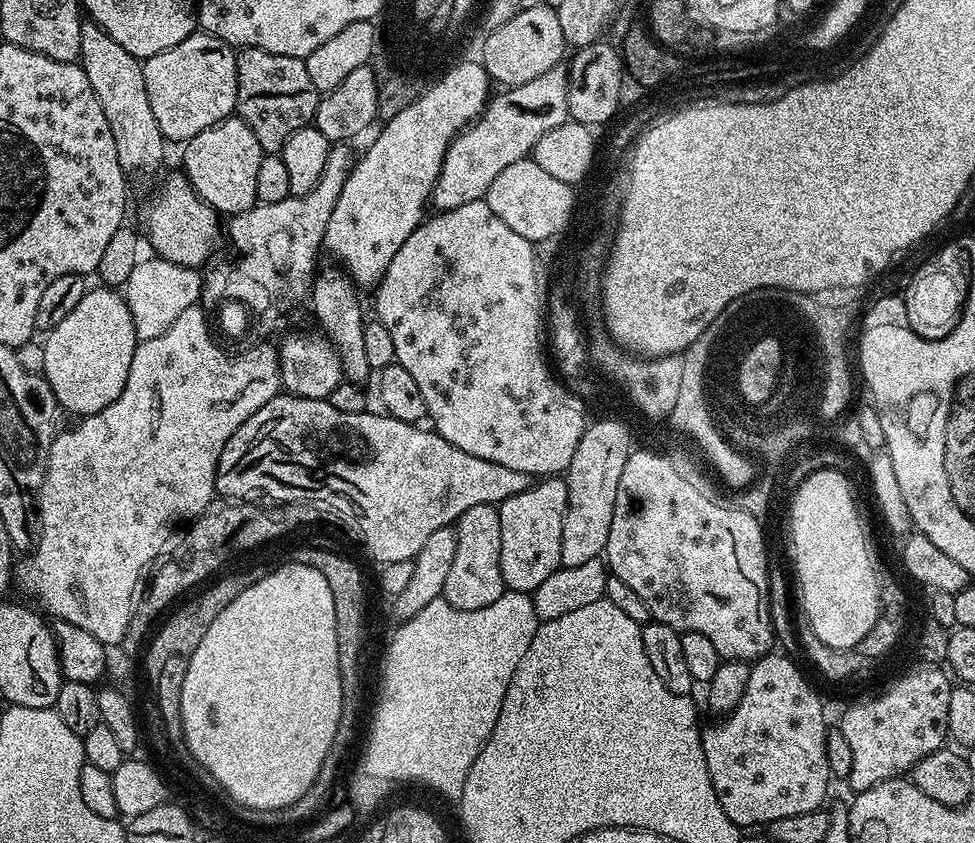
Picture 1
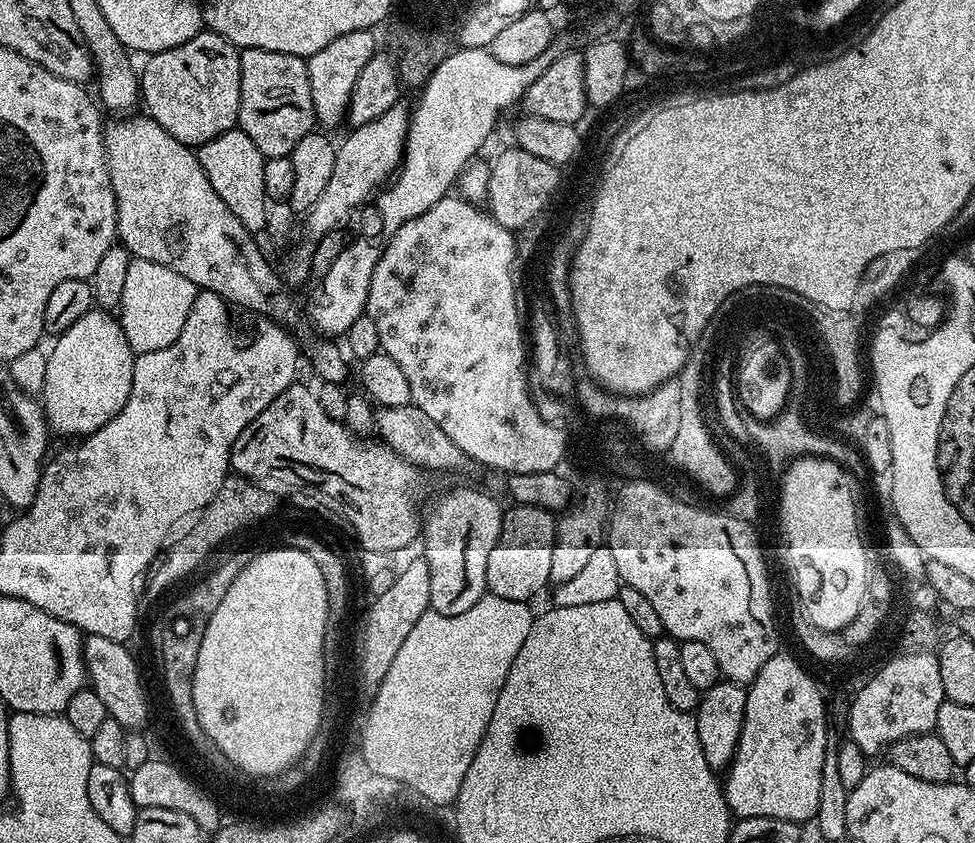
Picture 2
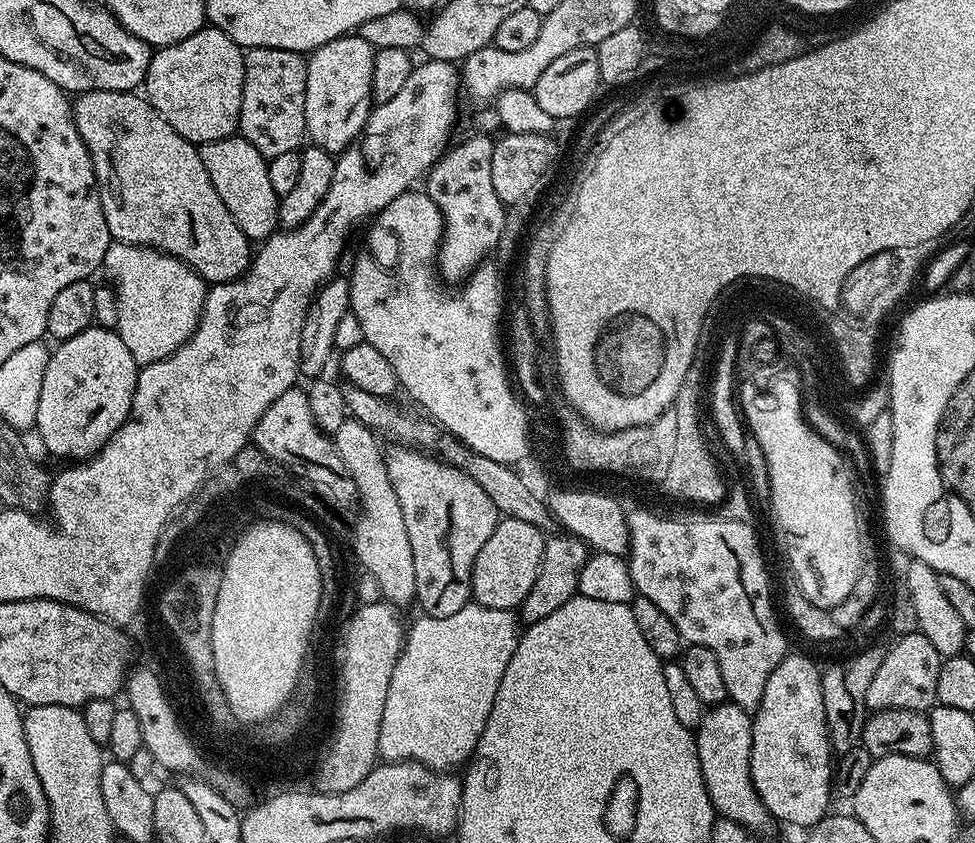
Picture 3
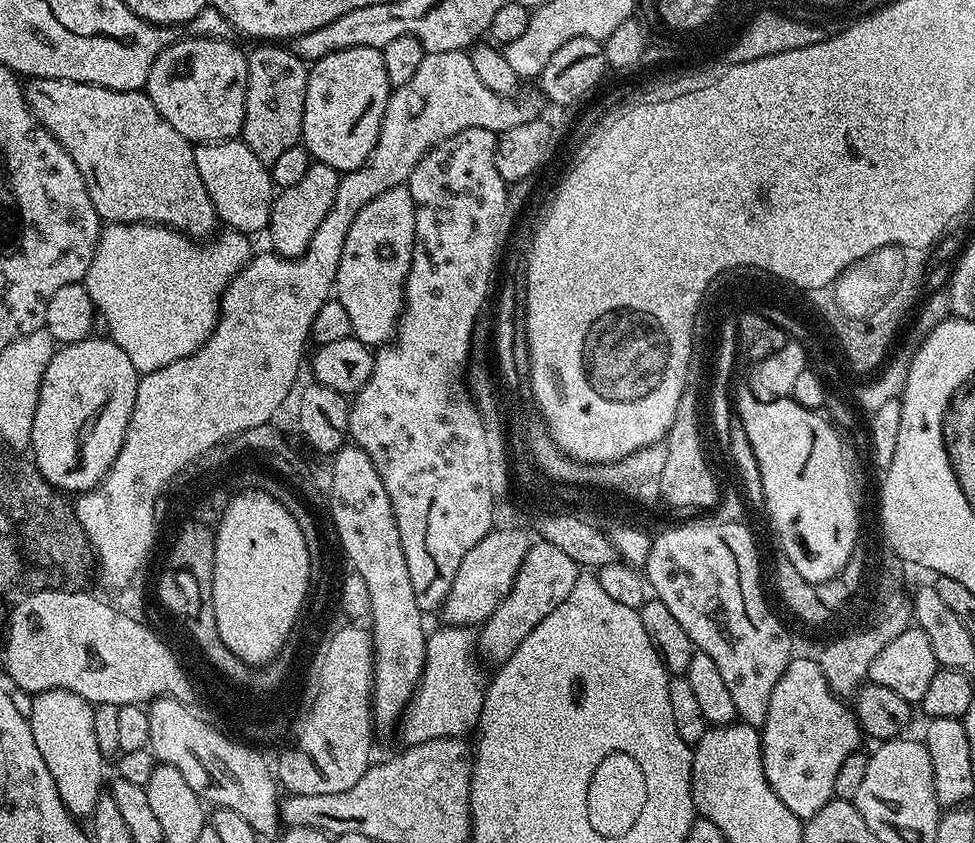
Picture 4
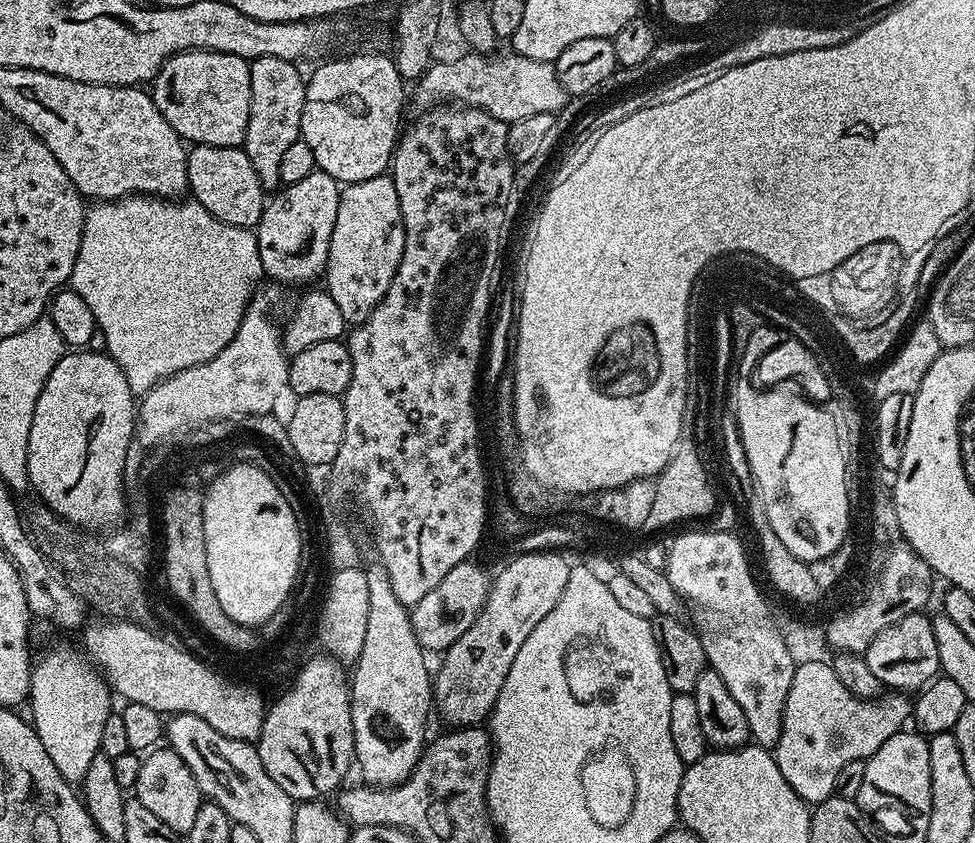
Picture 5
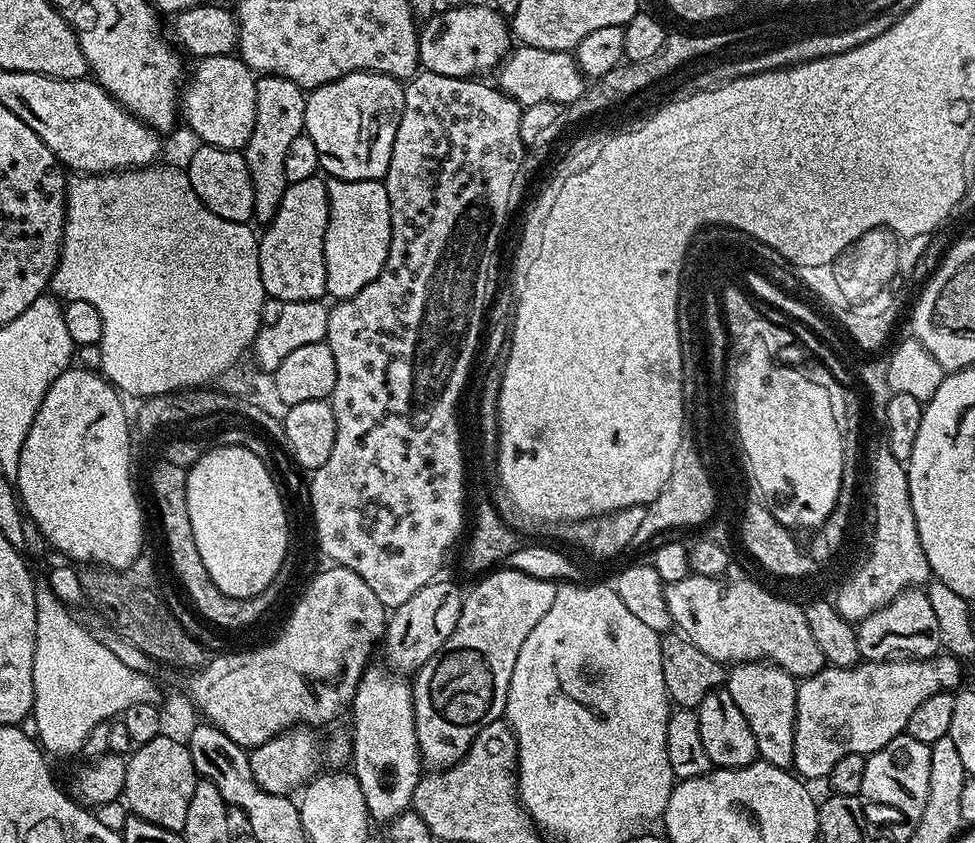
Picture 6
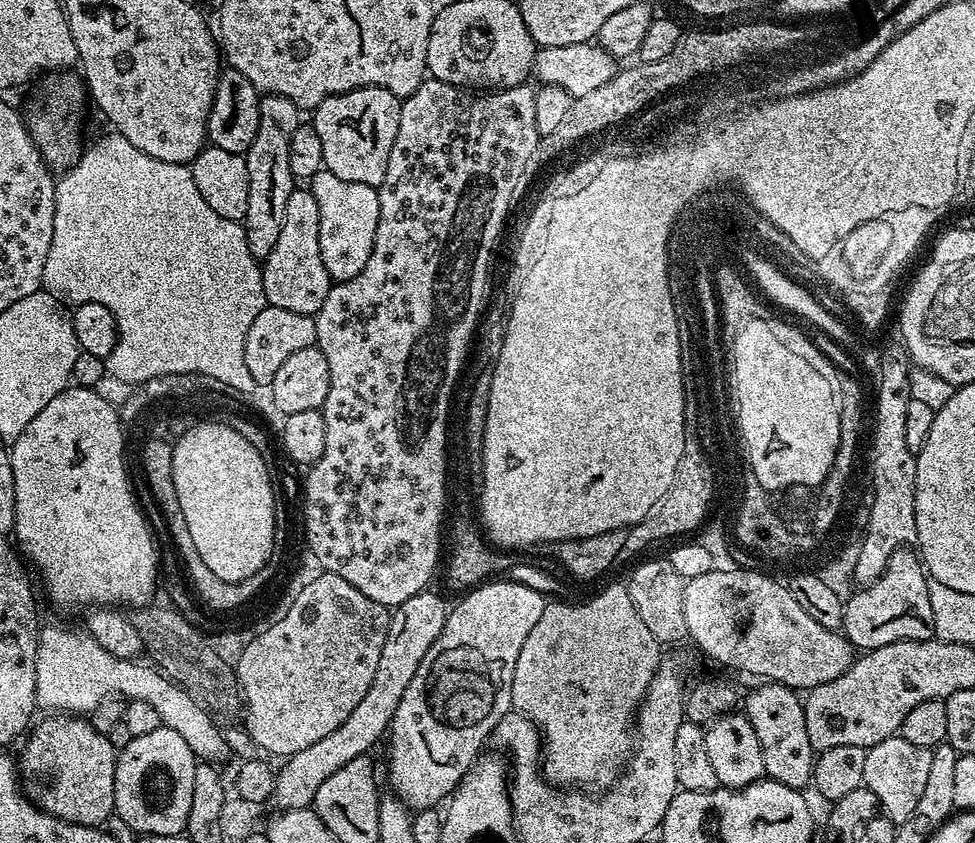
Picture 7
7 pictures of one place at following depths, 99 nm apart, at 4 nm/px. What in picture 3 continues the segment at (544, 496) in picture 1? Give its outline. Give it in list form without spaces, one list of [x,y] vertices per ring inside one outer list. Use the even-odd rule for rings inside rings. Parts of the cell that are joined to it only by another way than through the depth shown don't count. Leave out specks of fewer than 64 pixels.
[[[504,518],[497,523],[494,534],[486,538],[486,546],[478,550],[472,571],[472,600],[494,610],[516,610],[521,607],[536,585],[538,570],[544,553],[546,536],[538,526],[522,522],[518,518]]]

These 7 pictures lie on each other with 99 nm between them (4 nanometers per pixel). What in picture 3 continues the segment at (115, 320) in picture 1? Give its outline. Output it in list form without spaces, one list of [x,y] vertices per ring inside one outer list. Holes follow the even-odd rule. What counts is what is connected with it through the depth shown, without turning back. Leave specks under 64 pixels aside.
[[[87,328],[82,330],[82,334],[74,334],[74,338],[59,341],[55,347],[48,357],[46,378],[42,378],[42,394],[38,398],[38,418],[34,432],[40,435],[50,455],[65,456],[68,462],[83,462],[95,456],[128,419],[136,389],[138,365],[130,350],[126,350],[126,342],[122,342],[120,335],[111,328]]]

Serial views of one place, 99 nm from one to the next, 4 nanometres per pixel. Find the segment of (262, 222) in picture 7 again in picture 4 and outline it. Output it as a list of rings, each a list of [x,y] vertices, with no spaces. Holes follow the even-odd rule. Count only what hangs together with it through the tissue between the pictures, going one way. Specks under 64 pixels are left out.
[[[264,42],[247,53],[248,81],[242,139],[263,164],[269,166],[290,146],[301,143],[309,65],[292,53],[291,47]]]

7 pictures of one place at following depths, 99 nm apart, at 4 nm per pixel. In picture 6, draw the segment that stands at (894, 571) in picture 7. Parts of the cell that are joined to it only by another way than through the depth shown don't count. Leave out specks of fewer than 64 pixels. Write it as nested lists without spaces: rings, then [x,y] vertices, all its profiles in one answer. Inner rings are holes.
[[[923,587],[904,589],[888,604],[876,608],[856,628],[858,650],[865,661],[893,658],[927,658],[941,651],[938,617],[930,606],[930,598]]]

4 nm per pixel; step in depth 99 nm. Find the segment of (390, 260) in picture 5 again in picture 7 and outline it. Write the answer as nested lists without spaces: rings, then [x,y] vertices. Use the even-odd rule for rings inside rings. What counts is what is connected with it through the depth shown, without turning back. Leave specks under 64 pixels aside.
[[[321,168],[310,181],[310,191],[318,201],[318,250],[322,250],[322,266],[333,282],[357,276],[374,250],[374,234],[378,230],[378,191],[362,182],[346,182],[329,168]]]

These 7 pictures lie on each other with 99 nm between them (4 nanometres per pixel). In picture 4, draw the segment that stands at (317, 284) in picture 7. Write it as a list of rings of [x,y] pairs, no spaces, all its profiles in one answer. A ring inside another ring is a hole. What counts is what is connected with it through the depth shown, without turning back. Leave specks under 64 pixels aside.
[[[313,163],[306,175],[295,186],[283,189],[273,199],[266,236],[272,239],[271,251],[277,256],[301,256],[310,246],[310,238],[314,238],[314,230],[326,218],[330,206],[334,206],[334,194],[338,194],[338,182],[341,173],[330,166]]]

